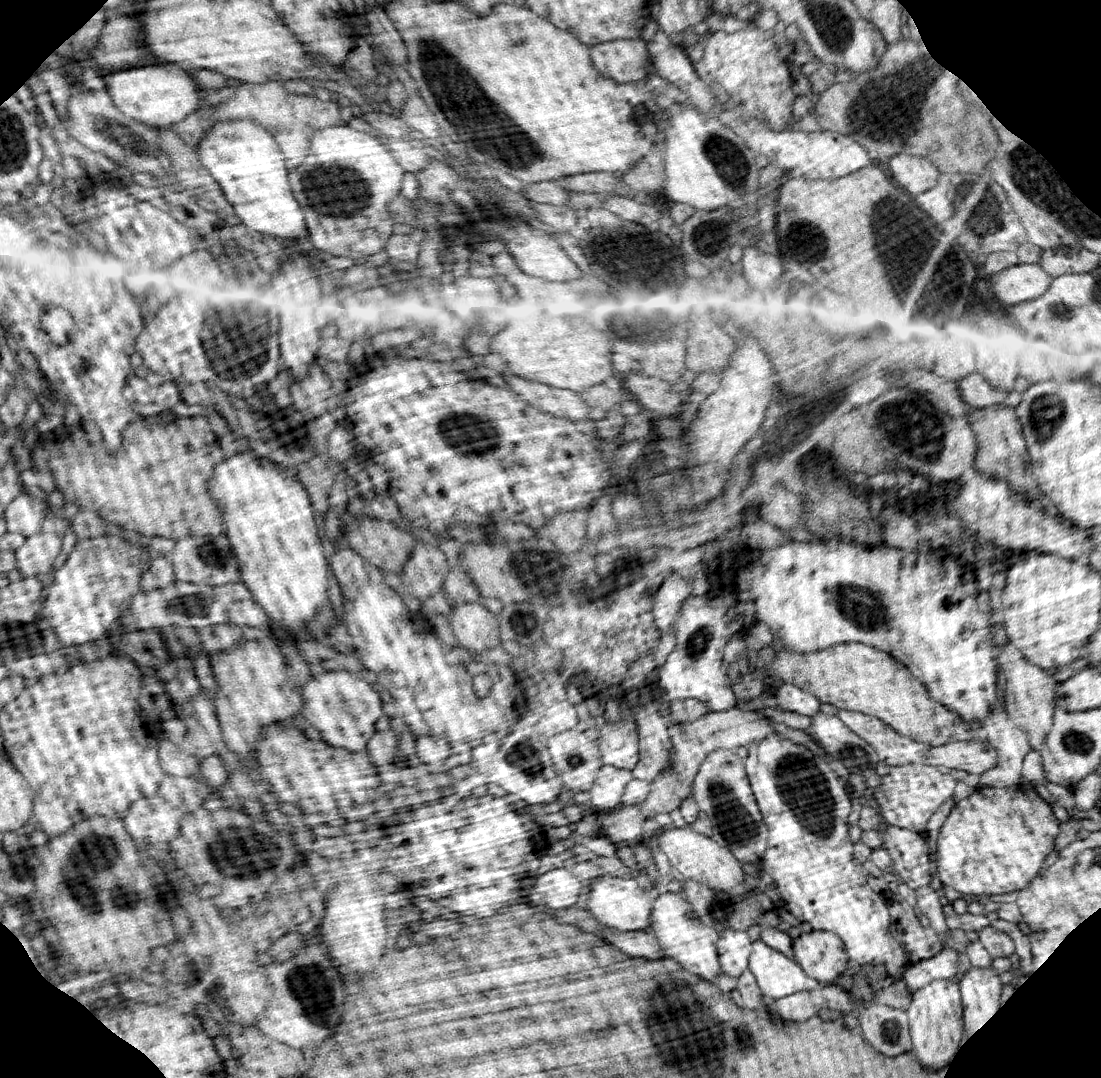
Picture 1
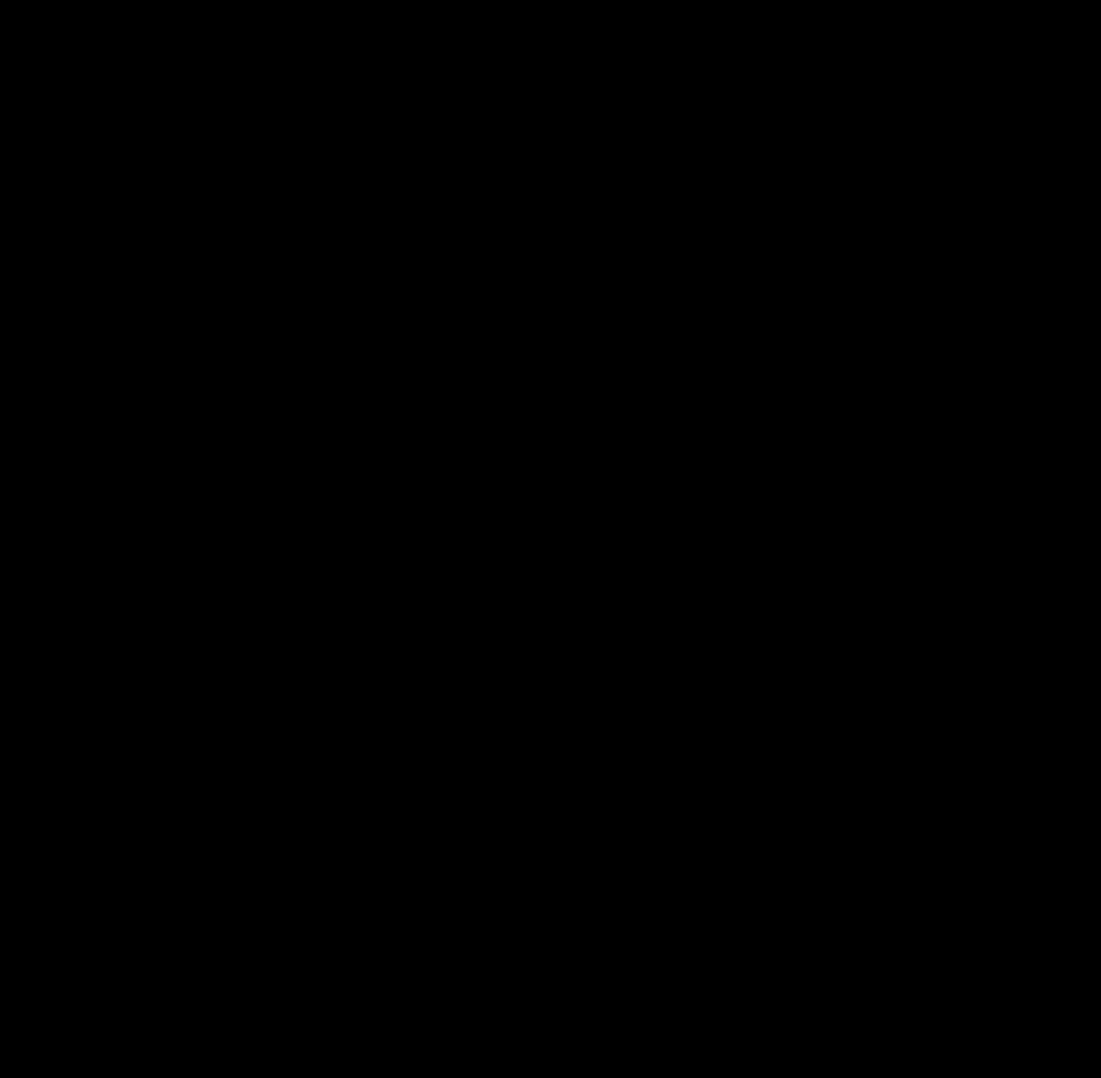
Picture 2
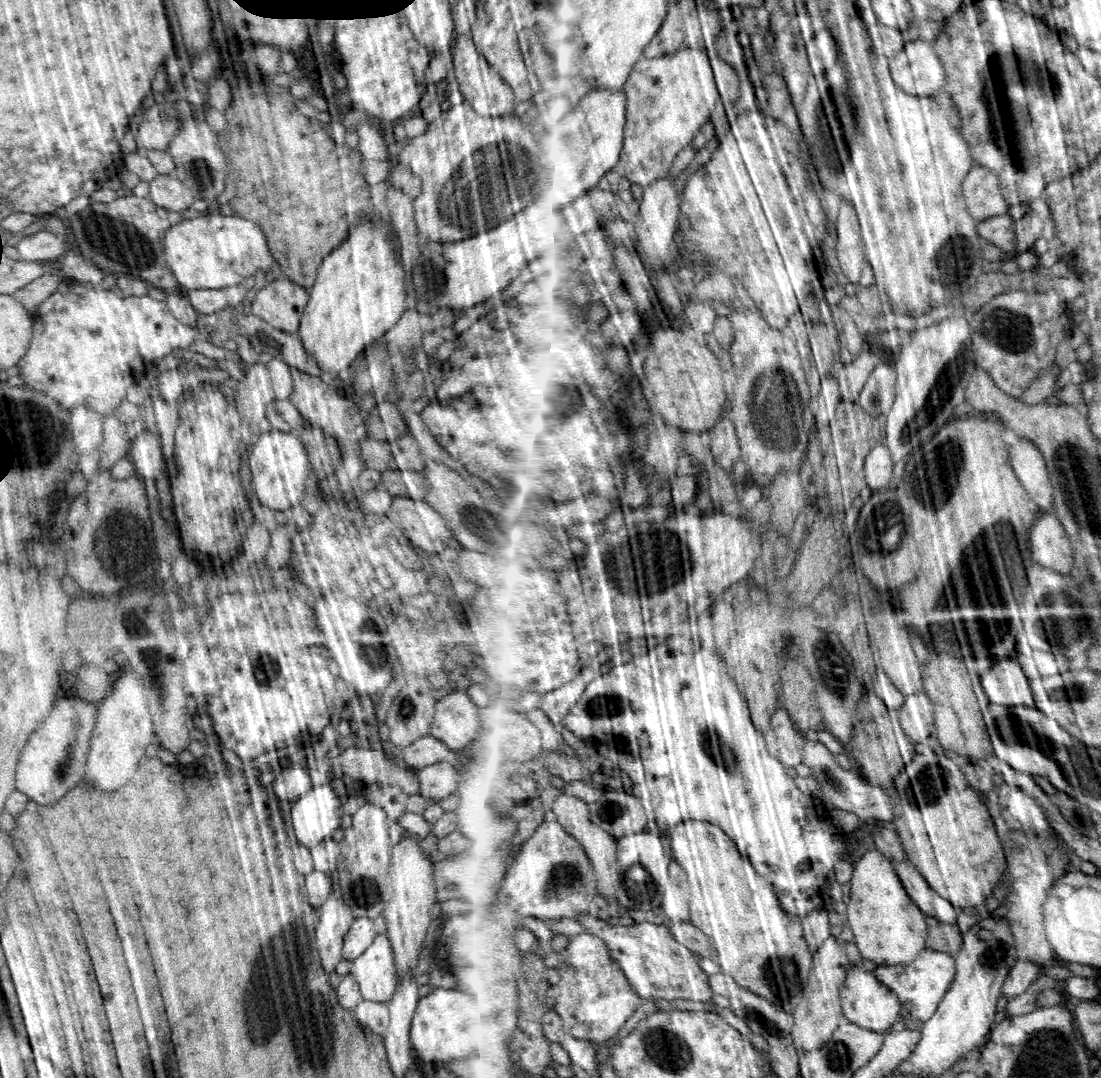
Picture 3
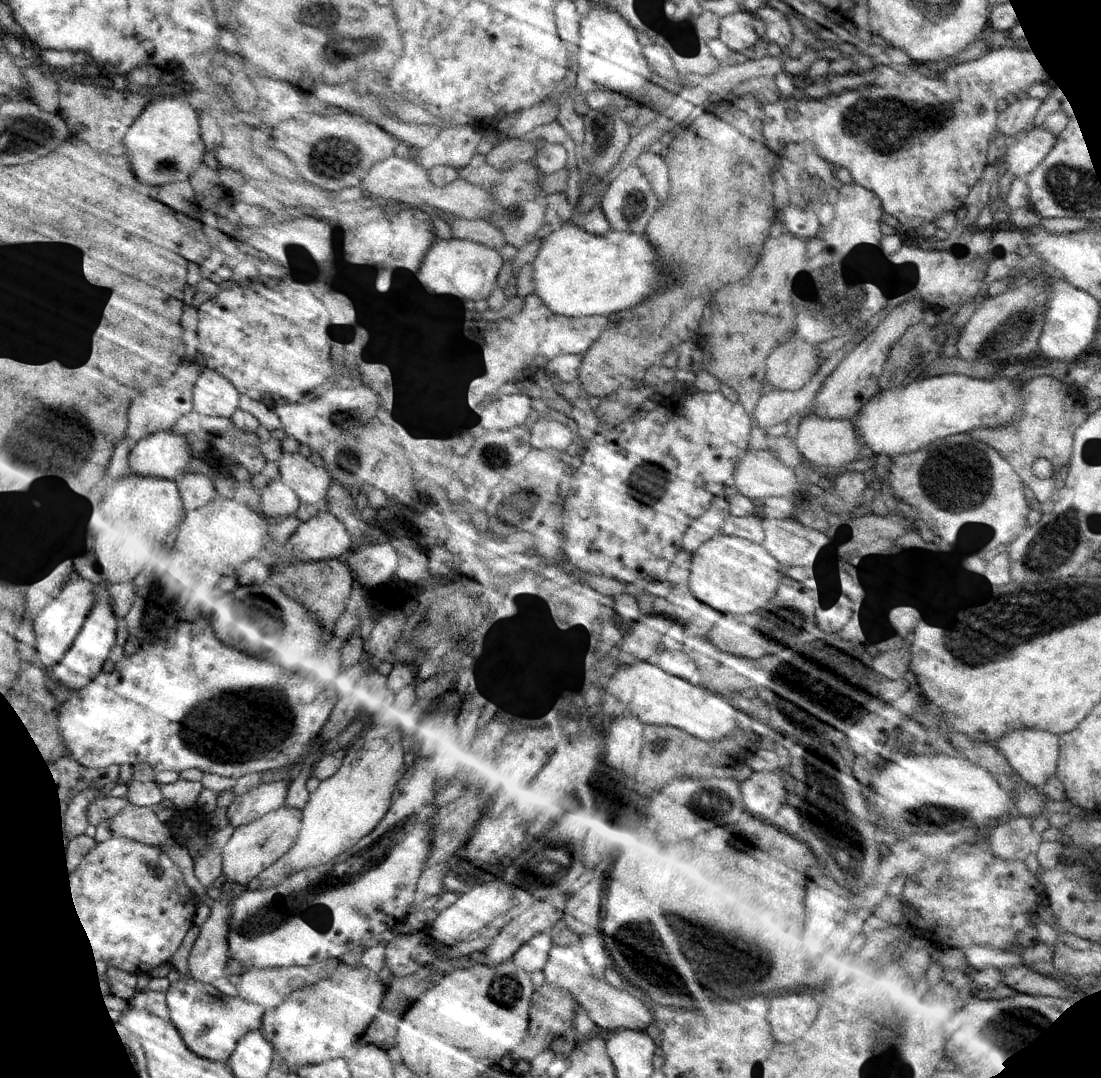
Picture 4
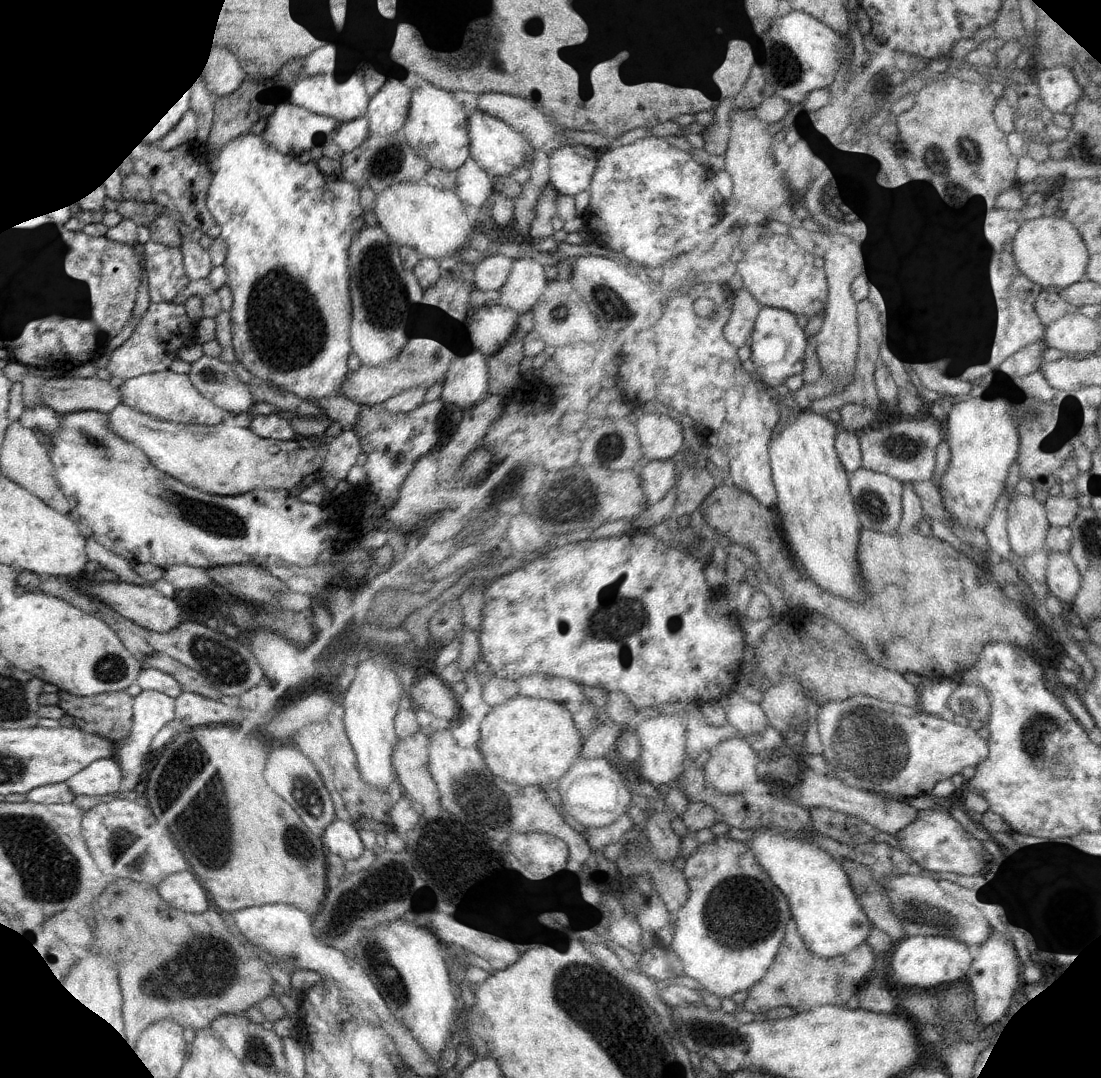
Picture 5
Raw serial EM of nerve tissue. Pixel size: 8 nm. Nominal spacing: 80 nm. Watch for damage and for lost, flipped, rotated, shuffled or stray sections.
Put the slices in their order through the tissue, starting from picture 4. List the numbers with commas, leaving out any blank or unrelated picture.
4, 5, 1, 3

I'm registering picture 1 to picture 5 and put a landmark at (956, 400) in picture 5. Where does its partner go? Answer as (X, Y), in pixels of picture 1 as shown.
(91, 648)

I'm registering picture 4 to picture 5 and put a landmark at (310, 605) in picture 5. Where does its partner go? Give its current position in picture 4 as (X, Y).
(514, 736)

